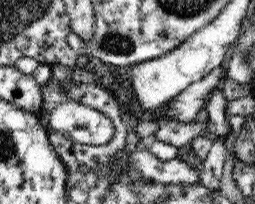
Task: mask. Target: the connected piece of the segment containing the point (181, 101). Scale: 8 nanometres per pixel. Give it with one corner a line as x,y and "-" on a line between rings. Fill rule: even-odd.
227,62
214,68
205,78
193,82
171,98
167,103
151,110
152,122
179,122
194,124
198,114
206,109
208,98
216,89
220,89
228,75

